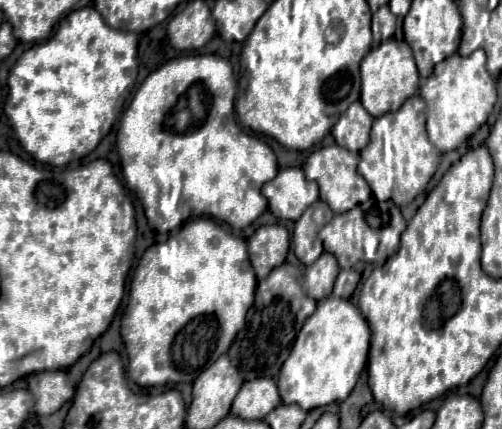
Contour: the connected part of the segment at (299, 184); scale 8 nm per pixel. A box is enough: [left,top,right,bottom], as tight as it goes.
[262,168,318,220]

